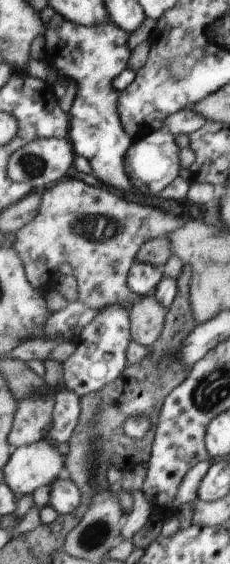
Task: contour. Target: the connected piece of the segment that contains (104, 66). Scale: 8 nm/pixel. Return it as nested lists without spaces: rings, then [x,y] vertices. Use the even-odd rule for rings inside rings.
[[[109,17],[98,26],[82,26],[64,20],[60,28],[45,28],[43,51],[49,64],[77,86],[77,93],[69,110],[69,136],[76,156],[84,156],[90,163],[92,175],[106,186],[122,192],[134,192],[134,186],[124,170],[126,150],[132,146],[132,138],[122,128],[118,114],[120,91],[112,86],[112,80],[127,68],[131,51],[128,32],[124,32]]]

